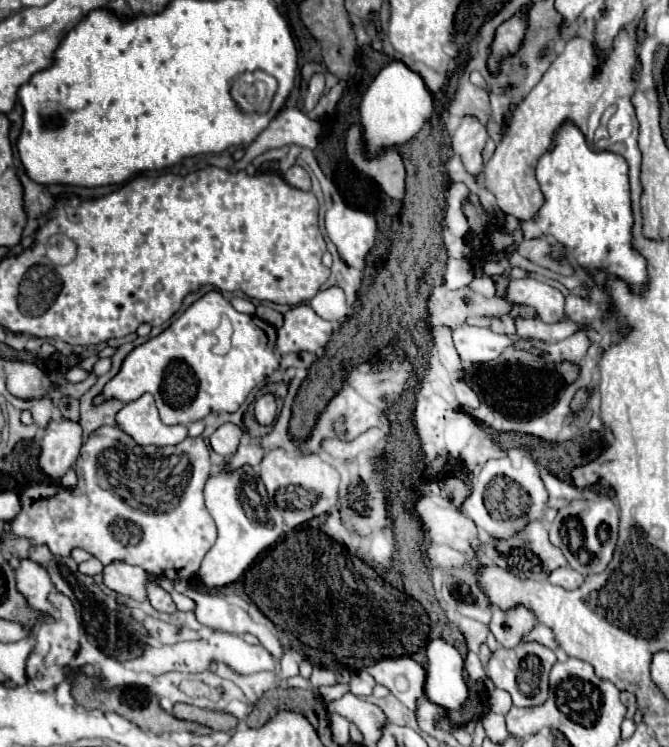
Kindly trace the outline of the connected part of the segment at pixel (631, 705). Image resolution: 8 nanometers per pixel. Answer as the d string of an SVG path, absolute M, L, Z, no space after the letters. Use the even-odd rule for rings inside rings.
M623 691L620 694L621 702L627 707L626 718L633 719L637 711L636 697L634 694Z

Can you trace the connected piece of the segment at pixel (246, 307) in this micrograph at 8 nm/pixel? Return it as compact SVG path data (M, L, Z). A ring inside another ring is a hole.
M246 297L233 298L231 304L237 311L249 315L254 315L256 312L255 304Z

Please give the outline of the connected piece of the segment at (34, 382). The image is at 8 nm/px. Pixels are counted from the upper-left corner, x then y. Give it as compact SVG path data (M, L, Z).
M5 361L1 363L7 375L7 389L15 397L41 397L49 393L49 387L43 385L43 371L33 363Z

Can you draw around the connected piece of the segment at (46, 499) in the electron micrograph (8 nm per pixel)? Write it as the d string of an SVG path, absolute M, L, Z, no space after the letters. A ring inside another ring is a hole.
M103 425L83 443L75 471L77 485L71 489L53 483L35 483L19 493L21 511L11 521L11 531L17 537L25 537L33 545L47 545L57 557L69 557L73 549L81 547L103 565L125 561L143 567L153 577L167 577L171 581L191 579L197 573L205 553L217 539L215 523L203 503L203 487L211 473L211 461L201 437L187 437L173 447L141 447L121 429Z

